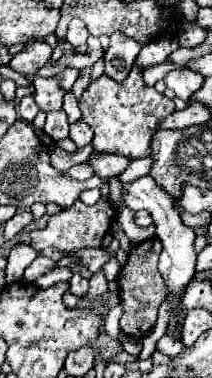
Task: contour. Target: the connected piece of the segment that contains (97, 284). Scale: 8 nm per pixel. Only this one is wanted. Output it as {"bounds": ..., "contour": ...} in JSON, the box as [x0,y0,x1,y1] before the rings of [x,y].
{"bounds":[86,270,108,300],"contour":[[[96,270],[90,278],[90,290],[86,292],[86,300],[96,300],[108,292],[108,280],[104,276],[104,270]]]}

